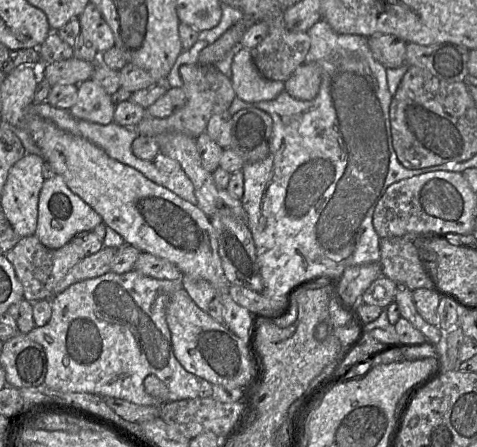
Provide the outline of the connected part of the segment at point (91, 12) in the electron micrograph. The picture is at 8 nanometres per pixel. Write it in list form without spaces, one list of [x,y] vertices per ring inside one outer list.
[[[89,2],[78,17],[80,34],[88,39],[99,54],[114,46],[114,35],[95,4]]]

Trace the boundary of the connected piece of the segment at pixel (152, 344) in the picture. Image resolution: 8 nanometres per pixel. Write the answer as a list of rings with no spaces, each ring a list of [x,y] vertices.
[[[131,270],[127,273],[124,274],[116,274],[113,272],[108,272],[102,276],[96,277],[96,278],[92,278],[92,279],[87,279],[87,280],[83,280],[80,282],[77,282],[71,286],[69,286],[66,290],[64,290],[63,292],[61,292],[60,294],[58,294],[57,296],[53,297],[53,298],[49,298],[51,299],[51,308],[52,308],[52,315],[51,318],[49,320],[49,322],[42,326],[42,327],[34,327],[28,334],[27,336],[35,341],[36,343],[40,344],[46,354],[46,358],[47,358],[47,371],[46,371],[46,375],[45,375],[45,380],[44,380],[44,385],[48,386],[51,389],[55,389],[55,390],[59,390],[61,392],[87,392],[87,393],[93,393],[102,397],[114,397],[114,398],[120,398],[120,399],[124,399],[126,401],[132,402],[134,404],[138,404],[138,405],[150,405],[150,406],[156,406],[156,407],[161,407],[163,404],[168,403],[168,402],[163,402],[163,400],[156,400],[154,397],[152,397],[151,395],[149,395],[145,389],[144,389],[144,385],[143,385],[143,381],[144,379],[148,376],[148,375],[154,375],[156,376],[159,380],[161,380],[166,387],[168,388],[168,401],[178,401],[178,400],[185,400],[185,399],[194,399],[196,397],[198,397],[198,391],[199,391],[199,378],[196,377],[195,375],[189,373],[188,371],[186,371],[182,365],[178,362],[178,360],[176,359],[173,349],[172,349],[172,343],[171,343],[171,334],[170,334],[170,330],[168,328],[167,322],[166,322],[166,307],[167,304],[169,302],[170,297],[172,296],[172,294],[177,291],[178,289],[181,289],[181,279],[180,281],[173,281],[173,280],[164,280],[164,279],[155,279],[155,278],[151,278],[148,276],[144,276],[142,274],[140,274],[139,272],[135,271],[135,270]]]

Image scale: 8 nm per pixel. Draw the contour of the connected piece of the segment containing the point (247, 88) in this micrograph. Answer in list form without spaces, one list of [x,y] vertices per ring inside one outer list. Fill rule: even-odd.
[[[244,47],[233,58],[231,81],[236,96],[248,103],[273,100],[285,90],[283,81],[261,75],[250,51]]]

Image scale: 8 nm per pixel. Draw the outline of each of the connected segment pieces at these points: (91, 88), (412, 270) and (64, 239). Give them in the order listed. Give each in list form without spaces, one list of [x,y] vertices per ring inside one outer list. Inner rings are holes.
[[[88,79],[78,85],[76,103],[69,111],[76,119],[107,125],[114,121],[115,105],[102,86]]]
[[[416,234],[402,237],[380,238],[380,264],[382,274],[410,291],[418,288],[431,289],[428,275],[420,258],[414,239]]]
[[[56,174],[54,178],[44,180],[39,195],[37,228],[34,234],[44,246],[59,249],[78,234],[93,231],[100,223],[103,223],[101,216],[69,189],[61,175]]]

